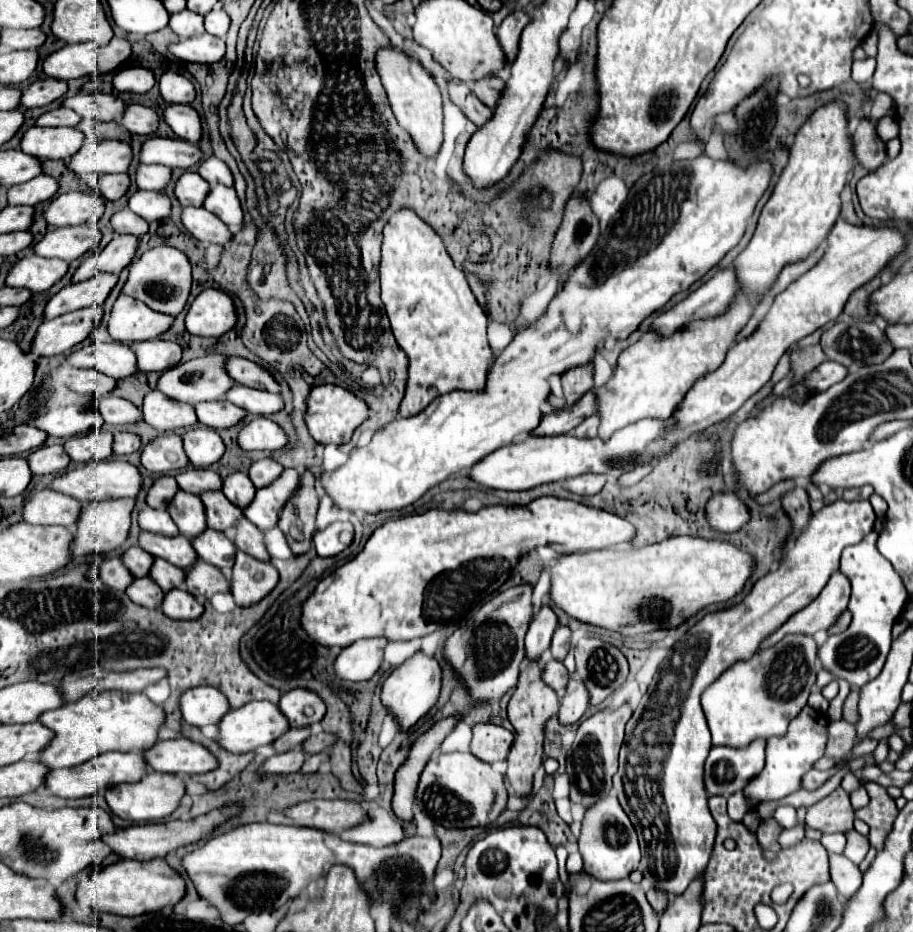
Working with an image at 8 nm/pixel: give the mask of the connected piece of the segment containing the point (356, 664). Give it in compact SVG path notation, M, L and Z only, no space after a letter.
M367 638L361 642L353 642L343 648L335 660L335 674L341 680L361 682L373 678L383 662L383 650L387 646L387 638Z

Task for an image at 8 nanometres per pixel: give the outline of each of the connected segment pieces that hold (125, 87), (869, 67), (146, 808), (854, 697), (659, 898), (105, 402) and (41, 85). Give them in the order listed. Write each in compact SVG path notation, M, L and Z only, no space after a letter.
M145 66L121 68L113 78L113 86L119 92L133 92L133 94L147 94L155 86L155 82L157 82L155 72Z
M865 58L865 60L855 60L853 62L853 80L859 84L869 84L873 78L875 70L875 58Z
M149 772L143 780L133 784L117 784L107 790L105 798L113 814L117 814L123 820L131 822L149 822L149 820L161 820L171 816L181 798L185 794L185 782L175 774L163 774L163 772Z
M853 690L853 692L847 696L847 700L845 700L845 706L843 706L843 720L851 722L851 724L857 724L857 720L859 720L857 702L859 702L859 690Z
M653 888L653 890L647 892L647 900L651 902L651 906L653 906L657 912L663 912L663 908L667 906L667 892Z
M109 394L109 396L101 398L95 406L101 412L101 416L105 418L105 424L111 424L111 426L117 426L117 428L125 428L127 424L143 422L141 408L137 408L129 400L123 400L123 398L115 396L115 394Z
M43 78L33 82L27 90L23 90L21 104L25 108L41 108L59 100L67 92L67 82L57 78Z

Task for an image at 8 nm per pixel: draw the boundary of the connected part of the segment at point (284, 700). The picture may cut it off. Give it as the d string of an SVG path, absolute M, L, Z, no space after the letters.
M293 688L281 696L279 702L281 712L289 718L291 728L309 726L315 722L321 722L325 716L325 702L319 694L305 688Z

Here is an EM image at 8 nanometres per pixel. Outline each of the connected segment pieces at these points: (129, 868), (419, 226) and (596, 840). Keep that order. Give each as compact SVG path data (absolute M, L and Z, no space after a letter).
M119 860L91 876L91 880L77 886L77 898L83 906L95 912L109 912L117 916L141 916L147 912L159 912L163 906L175 906L187 892L185 878L177 874L165 860Z
M403 208L387 222L383 230L381 248L381 300L385 304L387 316L397 344L409 356L409 382L405 398L399 406L399 416L409 418L425 410L437 396L451 390L483 390L487 370L491 364L491 348L487 344L487 314L473 296L465 272L455 268L451 256L447 254L443 240L435 230L417 218L415 212Z
M607 798L597 800L587 808L581 834L579 834L579 852L583 856L583 872L595 876L597 880L621 880L627 878L633 870L637 870L641 852L637 842L637 832L627 818L627 814L615 806L617 810L607 808Z

